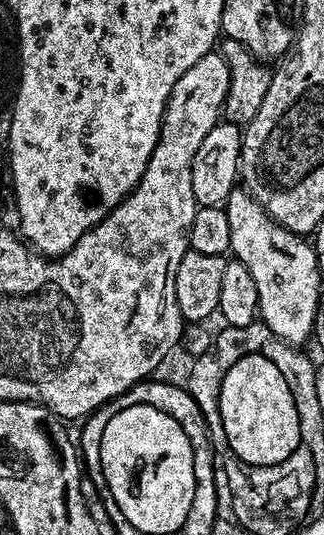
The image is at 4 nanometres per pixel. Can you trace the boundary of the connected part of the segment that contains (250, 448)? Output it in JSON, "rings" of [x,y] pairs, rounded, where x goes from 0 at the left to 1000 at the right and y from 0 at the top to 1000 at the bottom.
{"rings":[[[775,660],[710,686],[682,716],[679,753],[670,759],[688,809],[710,845],[762,869],[852,869],[929,836],[929,791],[904,731],[880,716],[880,701],[830,671]]]}

